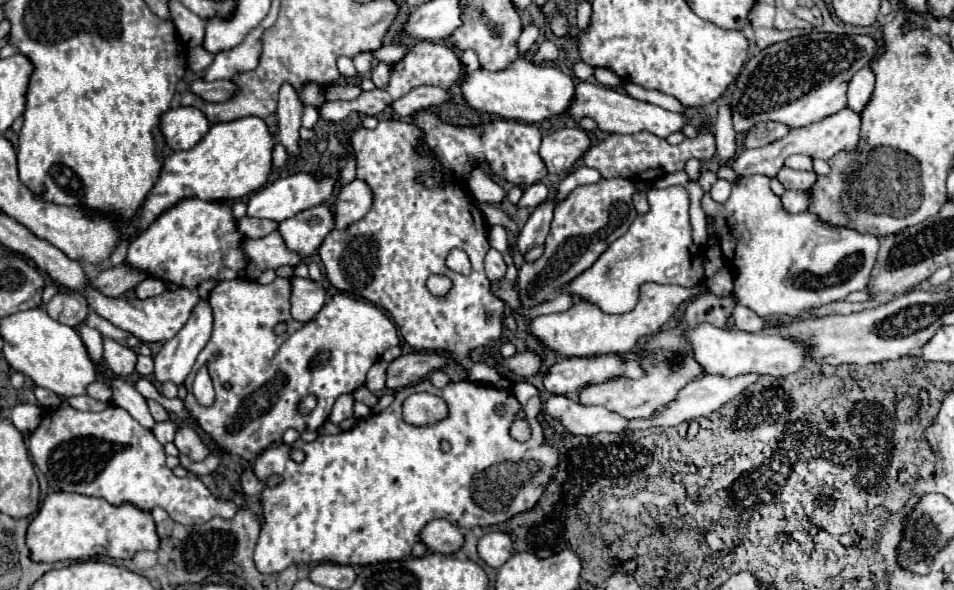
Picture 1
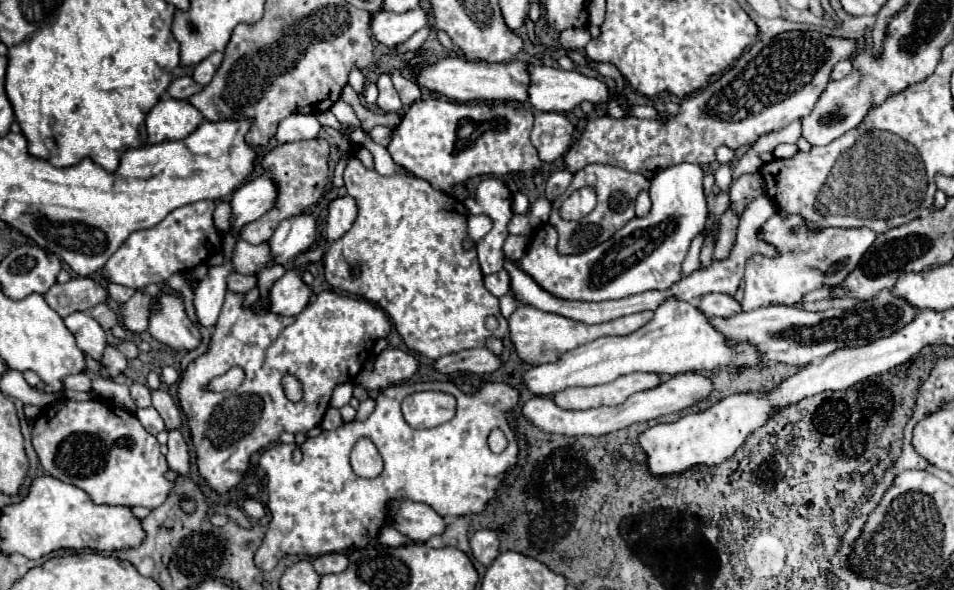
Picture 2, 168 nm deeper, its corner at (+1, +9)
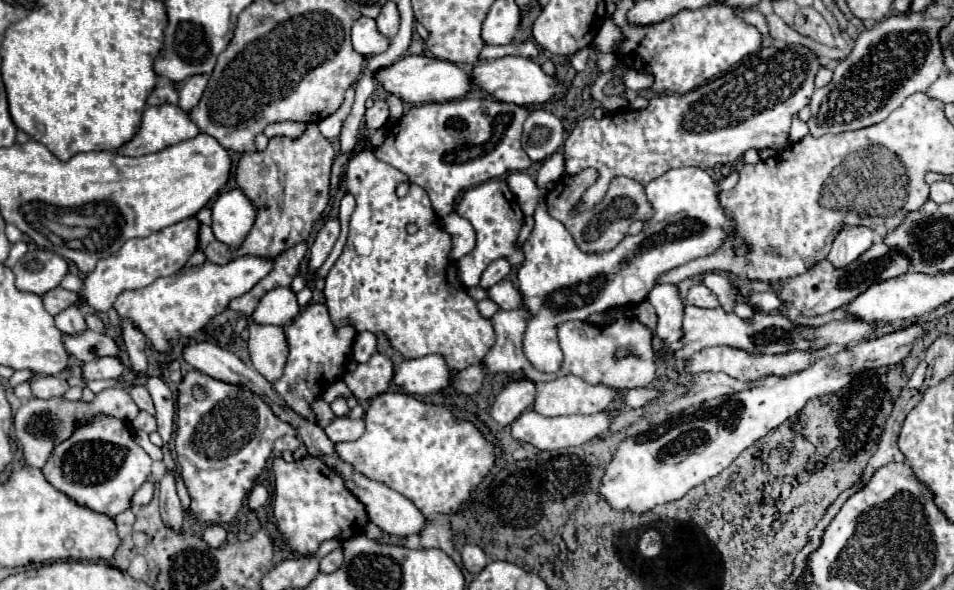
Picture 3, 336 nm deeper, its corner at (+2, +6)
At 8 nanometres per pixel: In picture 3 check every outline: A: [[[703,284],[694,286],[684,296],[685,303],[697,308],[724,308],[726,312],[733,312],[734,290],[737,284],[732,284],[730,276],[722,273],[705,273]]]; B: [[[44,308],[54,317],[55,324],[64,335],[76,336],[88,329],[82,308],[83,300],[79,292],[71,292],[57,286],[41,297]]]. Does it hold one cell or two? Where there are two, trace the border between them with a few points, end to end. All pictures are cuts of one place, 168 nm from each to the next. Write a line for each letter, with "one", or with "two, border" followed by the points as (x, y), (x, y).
A: two, border (703, 284), (717, 297), (721, 306)
B: two, border (81, 307), (75, 304), (70, 305), (60, 311), (55, 317)

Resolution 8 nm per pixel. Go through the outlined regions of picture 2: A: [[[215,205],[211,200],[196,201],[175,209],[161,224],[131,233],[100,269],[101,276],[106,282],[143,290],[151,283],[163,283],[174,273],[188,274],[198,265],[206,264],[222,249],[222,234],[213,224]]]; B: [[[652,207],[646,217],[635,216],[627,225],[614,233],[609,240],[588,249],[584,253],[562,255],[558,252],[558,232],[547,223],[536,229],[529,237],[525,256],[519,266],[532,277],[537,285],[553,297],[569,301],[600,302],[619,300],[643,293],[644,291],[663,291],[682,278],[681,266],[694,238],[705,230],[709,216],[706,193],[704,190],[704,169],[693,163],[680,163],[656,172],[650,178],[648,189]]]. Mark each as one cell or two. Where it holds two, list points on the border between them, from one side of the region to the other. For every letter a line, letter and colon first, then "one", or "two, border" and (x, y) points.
A: one
B: one

